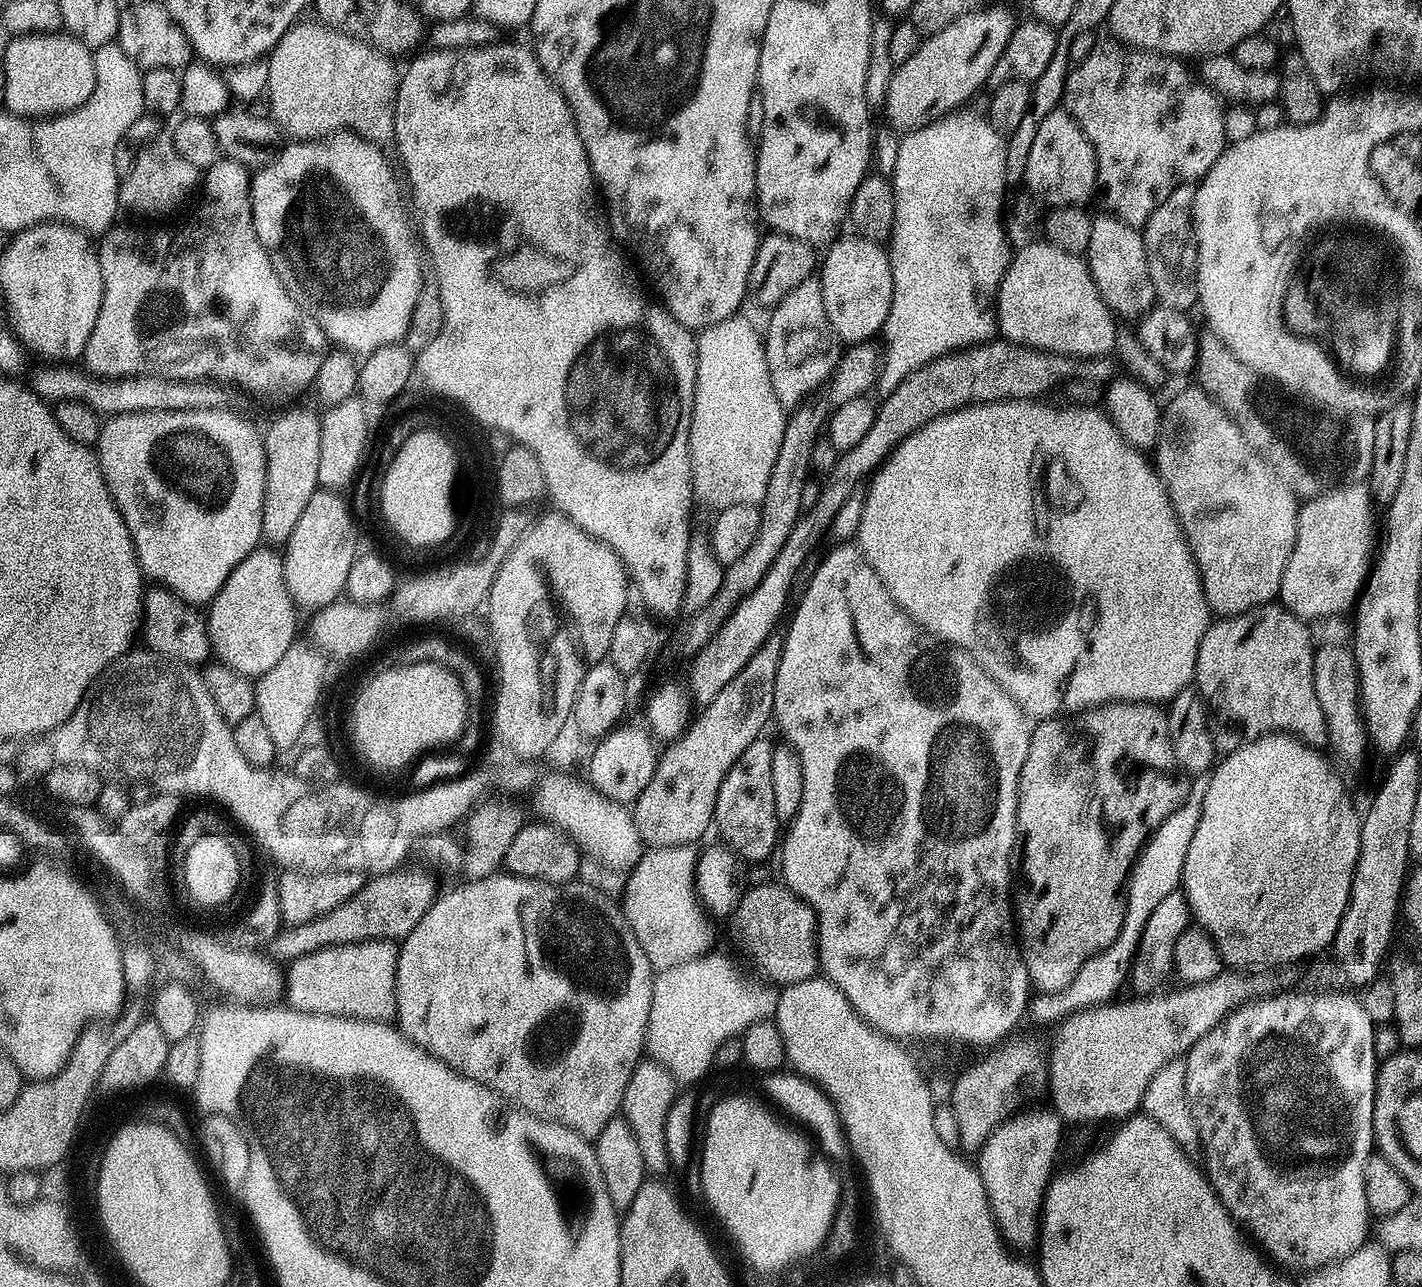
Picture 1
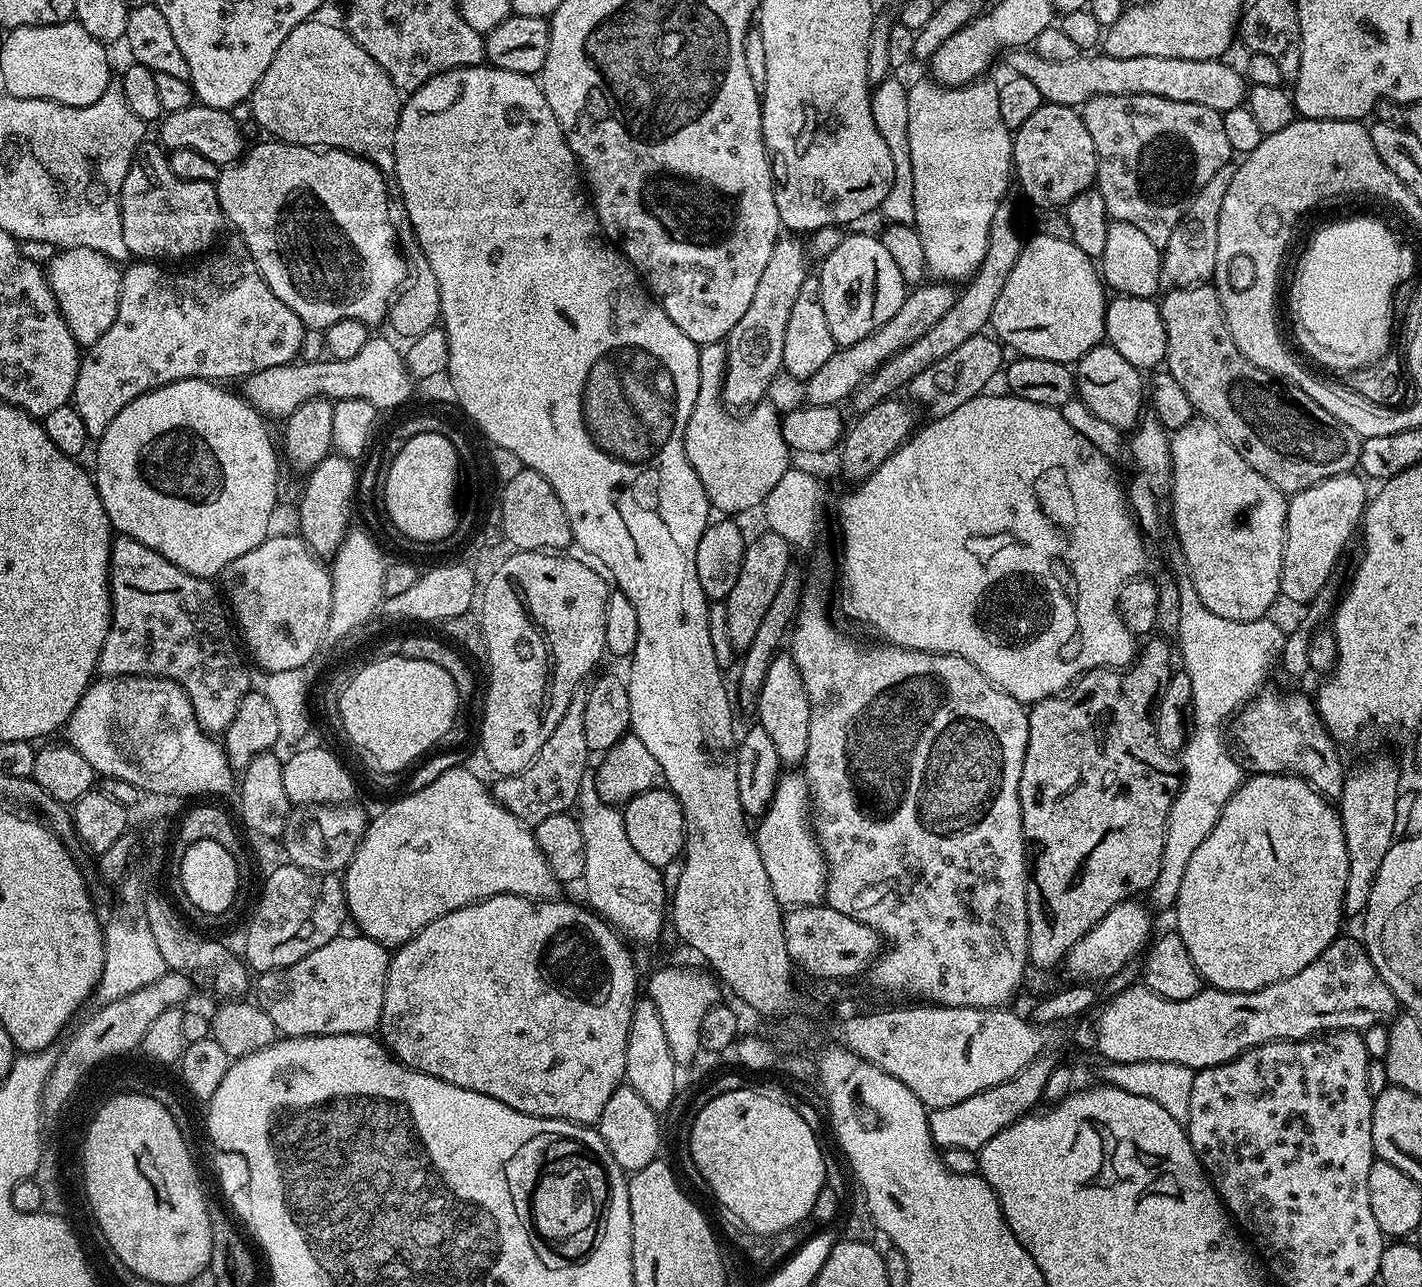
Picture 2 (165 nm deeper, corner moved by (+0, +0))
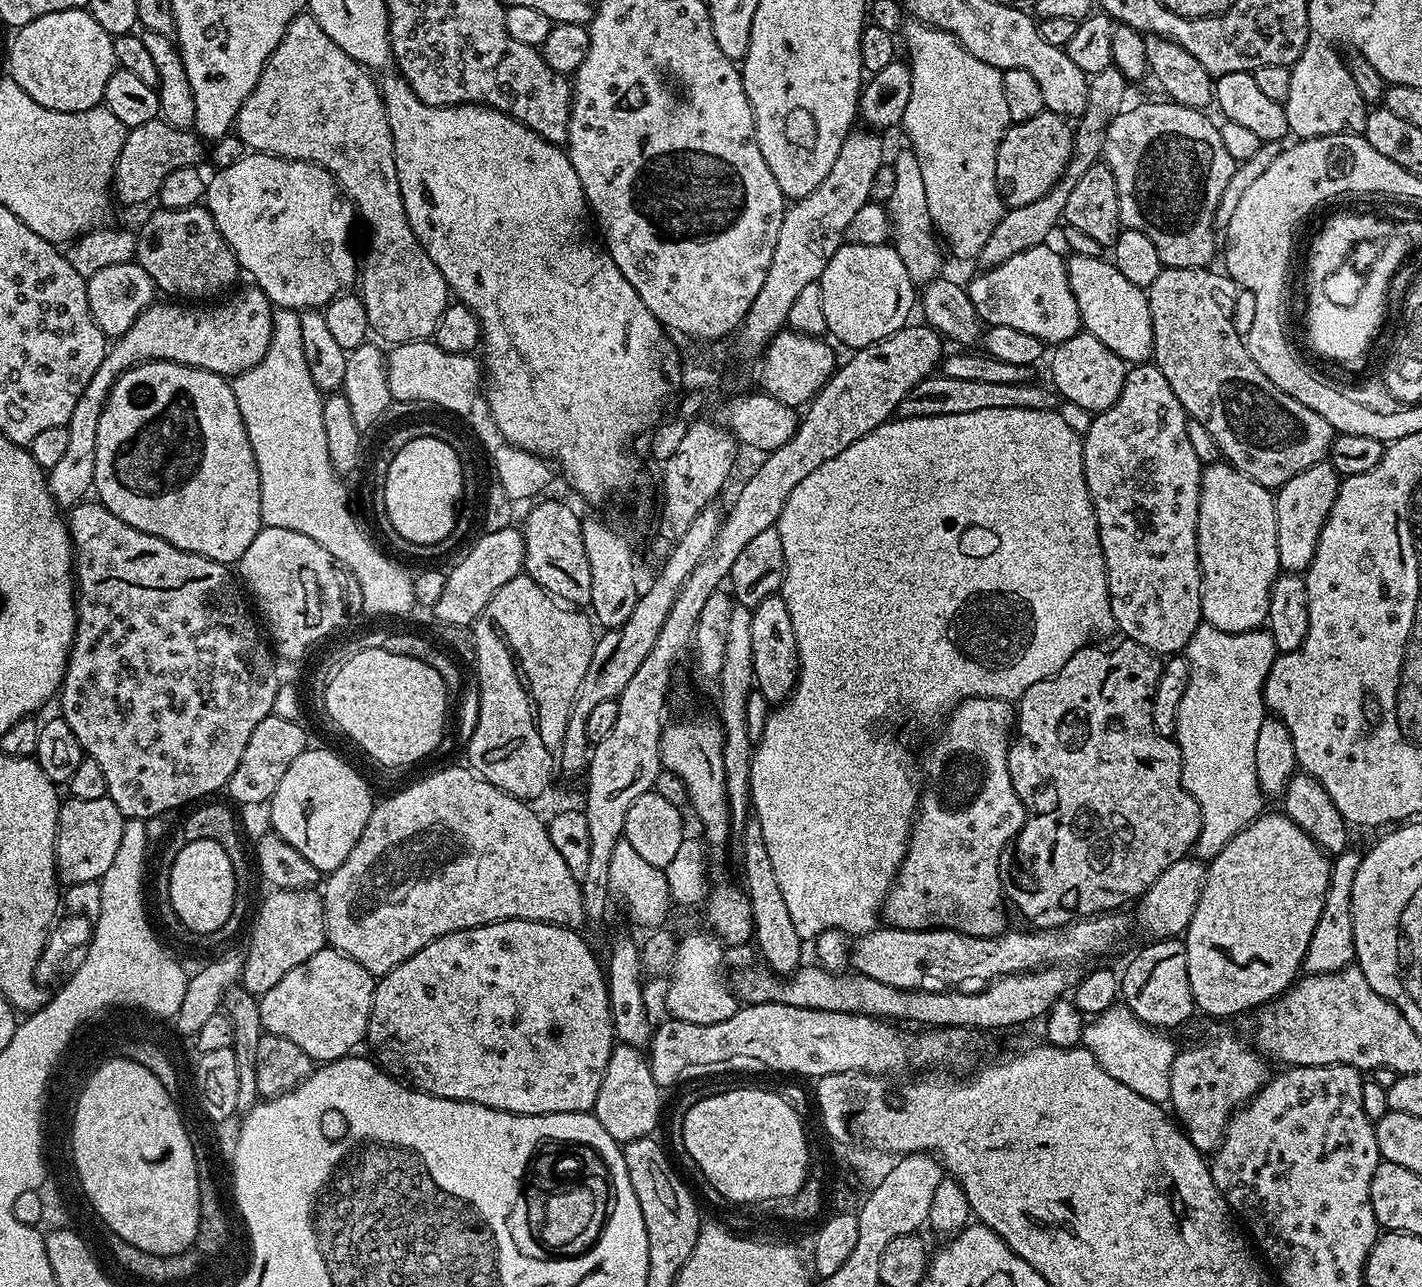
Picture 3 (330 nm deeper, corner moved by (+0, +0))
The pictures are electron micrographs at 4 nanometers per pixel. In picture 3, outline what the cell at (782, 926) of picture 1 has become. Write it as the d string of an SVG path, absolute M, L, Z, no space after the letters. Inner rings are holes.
M1120 910L1085 916L1066 928L1028 932L1007 931L1002 936L967 936L953 928L893 928L877 926L850 944L850 964L861 976L904 990L923 992L980 992L1004 976L1035 972L1038 968L1073 966L1091 956L1104 956L1128 936L1128 920Z

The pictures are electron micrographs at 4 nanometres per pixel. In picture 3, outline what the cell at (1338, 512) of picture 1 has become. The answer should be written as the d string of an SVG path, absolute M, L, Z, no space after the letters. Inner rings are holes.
M1325 462L1302 470L1290 482L1286 482L1275 493L1276 529L1278 530L1278 558L1284 572L1307 573L1322 534L1322 526L1334 506L1334 498L1340 489L1341 475Z

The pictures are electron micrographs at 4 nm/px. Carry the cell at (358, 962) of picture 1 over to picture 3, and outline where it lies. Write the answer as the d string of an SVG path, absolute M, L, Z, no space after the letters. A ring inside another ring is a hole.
M325 946L259 997L260 1024L267 1035L294 1042L314 1062L340 1060L365 1043L375 989L374 977L354 958Z

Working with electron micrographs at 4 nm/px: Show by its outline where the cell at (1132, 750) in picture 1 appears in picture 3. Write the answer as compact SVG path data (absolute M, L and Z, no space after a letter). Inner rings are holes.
M1127 638L1121 641L1121 644L1116 644L1113 648L1079 648L1070 658L1070 662L1062 666L1062 670L1058 670L1042 682L1034 682L1034 686L1030 686L1030 690L1026 690L1026 694L1018 701L1018 711L1014 716L1014 739L1008 750L1008 765L1012 785L1018 798L1024 803L1026 815L1020 835L1014 841L1016 853L1012 856L1012 868L1016 873L1013 874L1012 880L1010 876L1007 881L1006 896L1011 903L1013 900L1020 907L1021 914L1036 930L1066 928L1076 920L1083 920L1085 916L1098 916L1102 912L1123 909L1127 900L1138 901L1164 870L1170 869L1174 862L1187 857L1195 849L1200 838L1200 828L1204 819L1198 802L1194 802L1192 795L1184 789L1180 748L1173 737L1158 734L1154 726L1152 699L1160 677L1161 657L1146 650L1138 642Z

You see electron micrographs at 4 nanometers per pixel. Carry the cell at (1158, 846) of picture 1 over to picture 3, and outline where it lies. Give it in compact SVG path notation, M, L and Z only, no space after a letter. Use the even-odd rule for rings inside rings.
M1201 623L1194 630L1186 649L1190 662L1190 682L1182 702L1178 706L1176 719L1176 744L1182 754L1182 782L1184 789L1198 802L1204 824L1200 828L1200 838L1195 851L1215 854L1234 838L1244 827L1261 815L1262 793L1255 773L1255 747L1258 730L1266 717L1264 706L1264 683L1277 658L1274 638L1266 630L1254 632L1227 632Z

